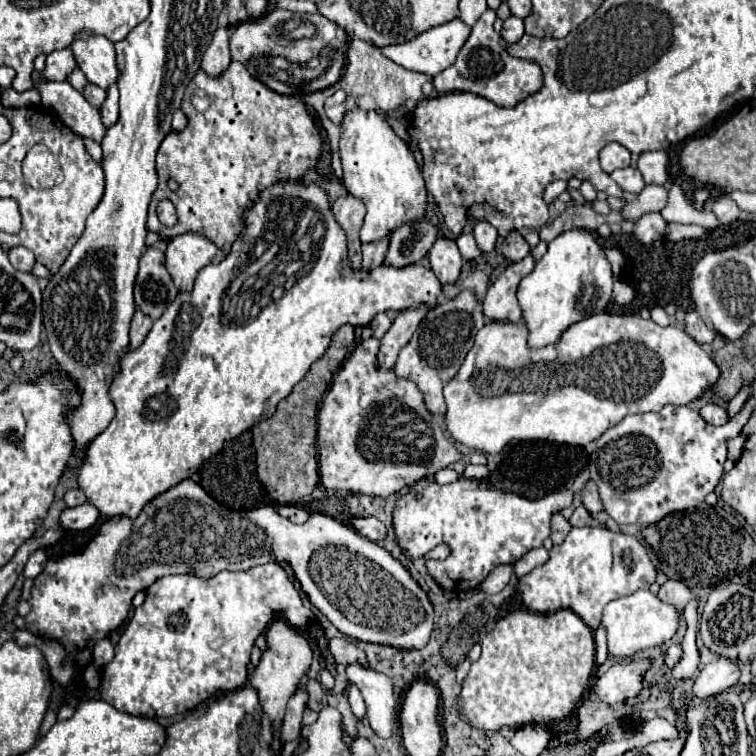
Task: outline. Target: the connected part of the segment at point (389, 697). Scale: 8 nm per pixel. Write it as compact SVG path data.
M360 665L346 667L346 673L348 681L358 685L364 697L372 731L378 737L388 739L394 727L394 707L396 707L394 681L384 673L378 673L374 669L364 669Z

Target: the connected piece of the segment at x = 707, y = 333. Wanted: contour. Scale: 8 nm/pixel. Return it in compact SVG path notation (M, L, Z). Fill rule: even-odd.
M688 311L686 313L686 331L700 345L712 343L716 339L716 331L706 327L706 323L702 323L702 319L700 319L700 315L696 311Z

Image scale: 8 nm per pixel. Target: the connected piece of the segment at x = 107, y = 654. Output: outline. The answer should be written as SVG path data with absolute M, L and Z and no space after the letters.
M104 637L104 639L100 639L96 643L92 657L94 657L96 665L106 665L106 663L110 663L114 659L114 649L112 649L112 643L110 643L108 637Z

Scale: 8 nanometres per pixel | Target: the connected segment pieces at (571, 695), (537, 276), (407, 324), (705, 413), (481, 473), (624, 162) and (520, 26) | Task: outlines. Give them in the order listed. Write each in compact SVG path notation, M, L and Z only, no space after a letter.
M516 607L496 623L494 631L482 637L480 645L482 657L472 663L458 693L458 717L478 731L500 731L502 727L522 729L526 725L546 725L570 717L590 689L590 679L596 671L594 631L570 609L536 613Z
M586 229L562 231L548 243L548 251L536 263L534 271L522 279L518 287L518 301L524 321L530 329L528 345L544 347L556 343L560 333L572 323L602 313L612 297L612 265L598 239Z
M420 303L414 309L406 309L400 311L398 317L394 319L390 331L382 337L382 345L380 345L380 363L384 367L394 367L400 349L410 343L414 331L418 329L418 323L426 317L426 311L430 307L426 303Z
M708 403L708 405L704 405L704 407L700 409L700 415L702 415L704 421L710 423L710 425L714 425L714 419L718 417L718 413L726 413L726 411L720 409L720 407L714 407L714 403Z
M468 465L464 469L464 477L466 479L484 479L488 477L488 467L486 465Z
M608 143L600 151L600 165L606 173L628 167L630 165L630 151L626 147L622 147L620 143Z
M510 15L502 27L502 39L512 45L512 43L518 43L522 35L524 35L524 21L518 19L516 15Z

